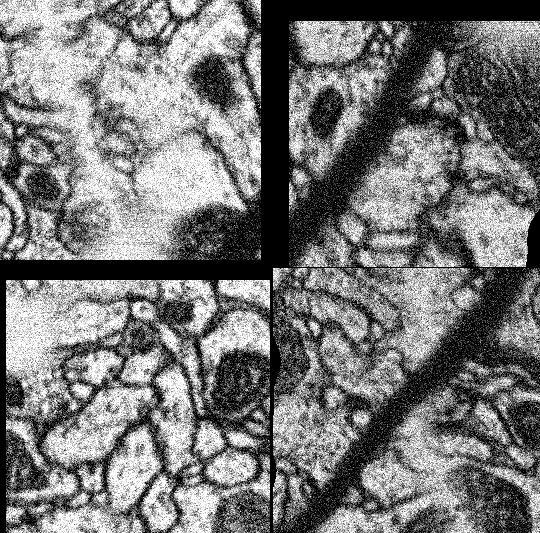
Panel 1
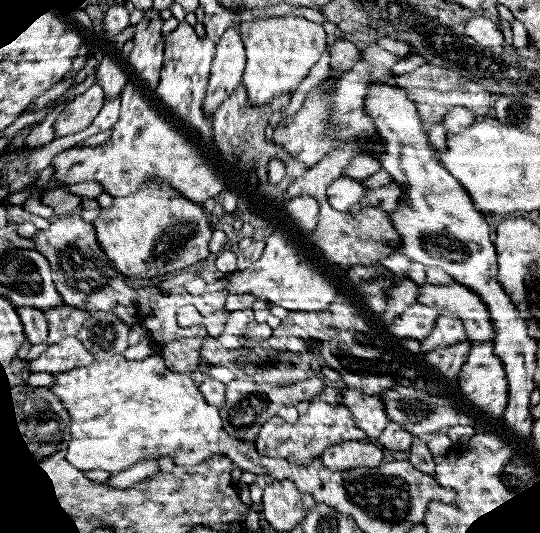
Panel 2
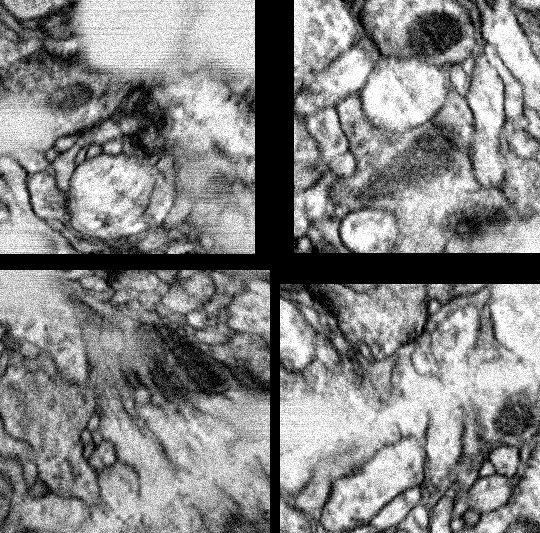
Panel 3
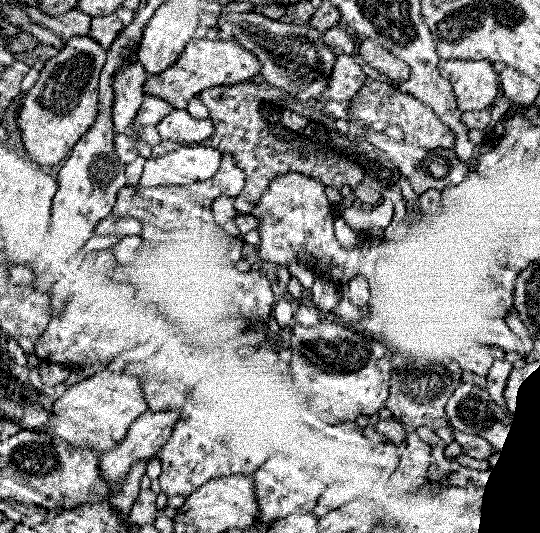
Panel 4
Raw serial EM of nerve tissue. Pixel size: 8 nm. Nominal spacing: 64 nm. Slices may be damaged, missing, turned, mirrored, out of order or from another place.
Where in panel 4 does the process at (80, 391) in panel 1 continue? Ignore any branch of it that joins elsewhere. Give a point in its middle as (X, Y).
(196, 110)

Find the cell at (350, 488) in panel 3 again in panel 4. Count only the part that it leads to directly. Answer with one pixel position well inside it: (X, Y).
(203, 63)

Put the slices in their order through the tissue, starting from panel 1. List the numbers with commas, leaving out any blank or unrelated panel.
1, 4, 2, 3

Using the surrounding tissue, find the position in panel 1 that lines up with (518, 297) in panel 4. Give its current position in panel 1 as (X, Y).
(309, 343)

